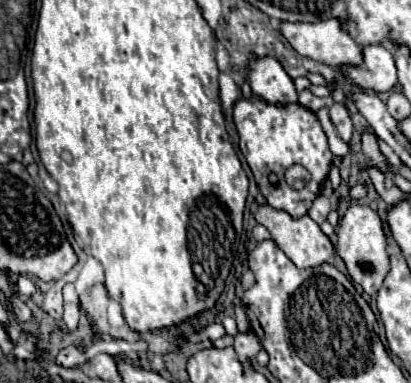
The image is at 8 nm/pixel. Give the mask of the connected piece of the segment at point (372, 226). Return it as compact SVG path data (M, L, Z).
M351 204L337 226L337 254L343 258L349 276L369 294L375 296L389 272L389 254L385 246L385 232L381 218L369 208Z

